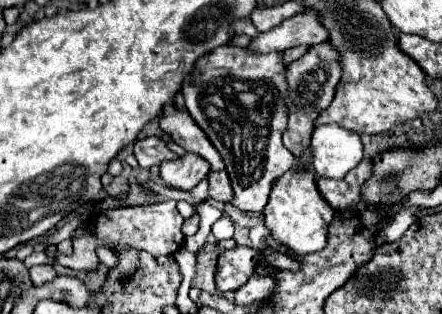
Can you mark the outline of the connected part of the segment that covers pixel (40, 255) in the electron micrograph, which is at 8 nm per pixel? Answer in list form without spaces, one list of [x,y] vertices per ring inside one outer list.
[[[32,252],[32,254],[24,260],[24,266],[29,269],[32,268],[32,266],[52,264],[52,262],[54,262],[54,258],[48,258],[48,256],[46,256],[46,252]]]

